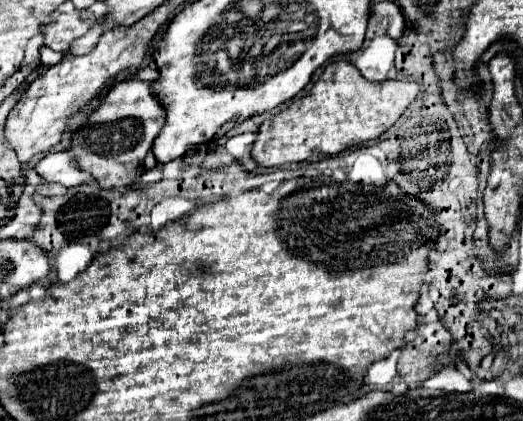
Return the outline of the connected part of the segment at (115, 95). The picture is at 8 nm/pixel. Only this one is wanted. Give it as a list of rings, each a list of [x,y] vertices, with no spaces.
[[[125,80],[109,88],[97,110],[73,134],[73,158],[81,170],[87,170],[103,188],[127,190],[127,184],[143,174],[143,158],[147,156],[155,136],[165,124],[165,110],[151,92],[151,82]]]

